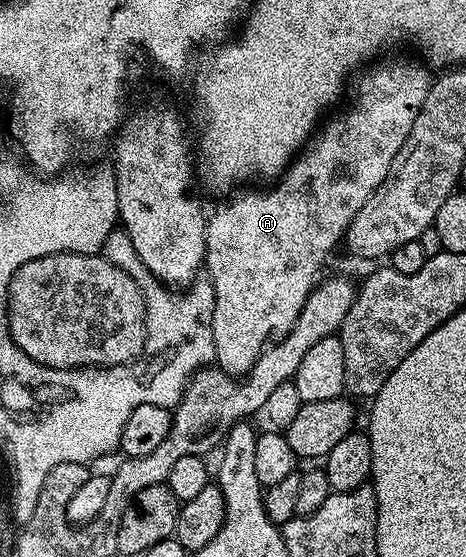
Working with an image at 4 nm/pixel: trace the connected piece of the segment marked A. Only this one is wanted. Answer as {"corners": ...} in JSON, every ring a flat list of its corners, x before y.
{"corners":[[392,59,389,63,375,63,356,83,356,108,346,112,344,119,329,118,319,128,315,142,305,146,288,164,288,170,269,186,273,186,269,191,233,194,232,203,222,204,213,215,211,212,207,216,206,267,212,270,210,278,216,298,212,314,212,354,215,366,227,375,247,375,274,337,287,335,294,321,298,321,308,294,321,278,324,262,336,246,341,246,344,232,350,221,354,221,358,209,362,209,378,185,386,181,394,157,398,157,406,137,410,137,410,129,432,88,433,76,428,76,429,68,423,62,399,63]]}

